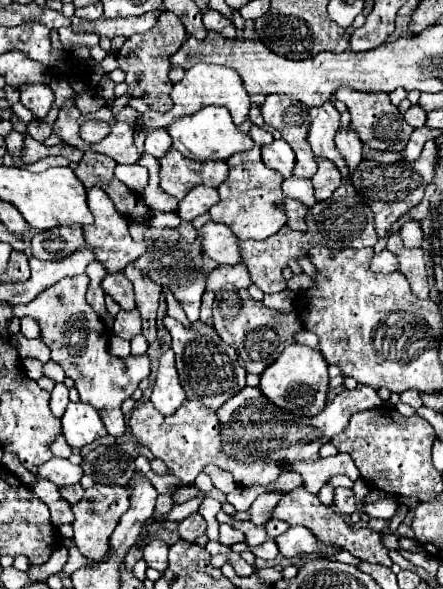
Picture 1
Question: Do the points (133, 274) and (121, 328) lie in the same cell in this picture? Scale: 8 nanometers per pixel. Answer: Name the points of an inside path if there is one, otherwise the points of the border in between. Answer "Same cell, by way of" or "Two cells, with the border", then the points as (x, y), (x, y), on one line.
Two cells, with the border (136, 309), (139, 310), (140, 319), (142, 319), (141, 333)

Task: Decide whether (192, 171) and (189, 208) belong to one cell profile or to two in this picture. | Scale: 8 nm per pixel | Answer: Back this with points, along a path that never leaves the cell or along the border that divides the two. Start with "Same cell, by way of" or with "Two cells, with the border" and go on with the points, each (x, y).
Two cells, with the border (180, 201), (183, 201), (185, 194), (187, 194), (187, 192), (189, 192), (191, 188), (194, 188), (198, 185), (212, 186), (213, 188), (218, 189)

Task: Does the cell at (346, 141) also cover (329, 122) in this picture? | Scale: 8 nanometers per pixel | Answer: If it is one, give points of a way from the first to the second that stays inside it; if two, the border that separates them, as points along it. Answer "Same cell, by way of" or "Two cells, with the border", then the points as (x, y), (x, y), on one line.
Two cells, with the border (340, 127), (335, 136), (335, 144), (347, 161), (347, 166), (351, 173)

